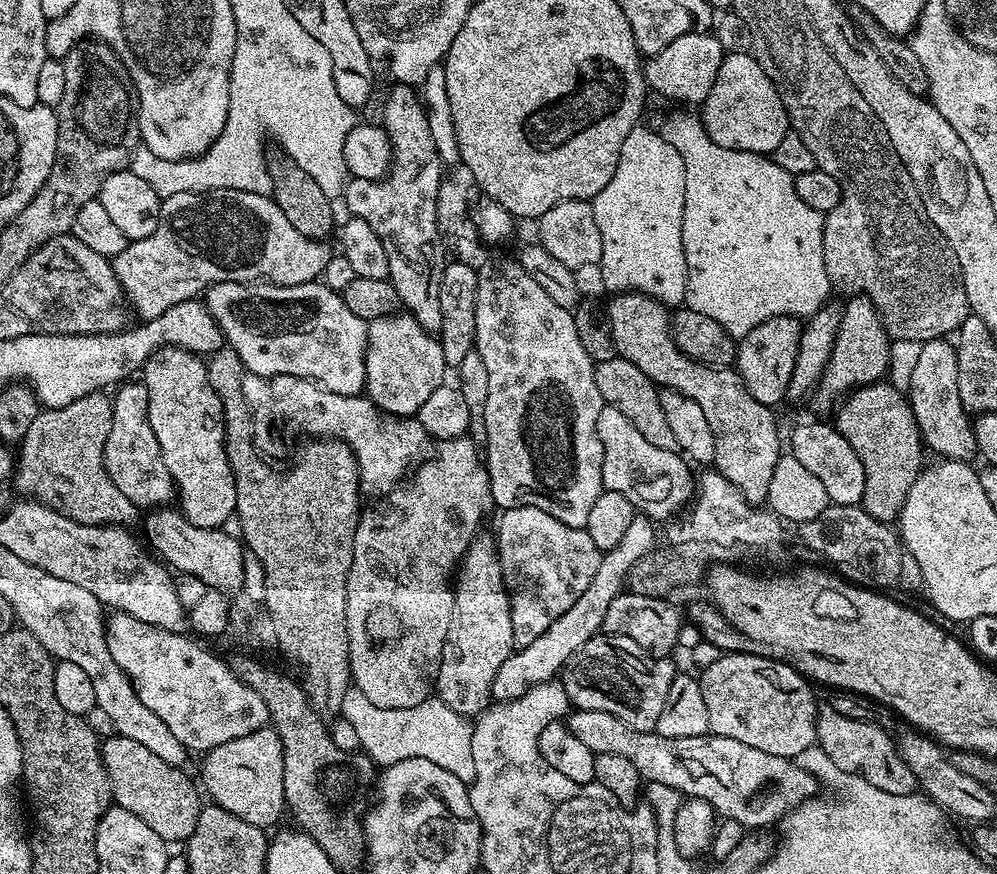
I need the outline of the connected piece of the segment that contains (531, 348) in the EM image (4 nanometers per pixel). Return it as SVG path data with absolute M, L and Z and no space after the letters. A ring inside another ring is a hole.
M519 259L492 260L489 264L482 264L484 263L481 263L478 268L478 306L476 307L476 347L474 352L477 357L480 355L480 364L484 367L485 380L482 405L485 410L484 420L486 438L488 439L486 456L496 456L496 452L500 452L500 468L504 468L504 452L512 452L512 448L508 448L508 444L516 444L516 428L520 428L522 452L526 452L526 458L530 462L530 470L532 470L532 476L536 480L538 492L544 496L544 502L540 504L538 494L534 492L534 486L526 486L524 488L526 502L522 502L522 506L534 506L538 510L546 510L546 514L558 518L558 522L562 522L571 528L587 529L590 509L593 508L594 502L598 502L601 492L604 491L604 483L602 482L604 455L602 454L602 442L598 438L596 427L598 426L598 414L606 405L602 394L598 394L596 370L592 359L588 357L586 350L582 350L582 342L578 339L575 315L569 309L558 306L558 302L554 302L554 298L550 298L550 294L546 294L546 290L542 290L542 286L538 286L538 282L534 282L534 278L530 278L530 274L526 274L526 270L520 265Z

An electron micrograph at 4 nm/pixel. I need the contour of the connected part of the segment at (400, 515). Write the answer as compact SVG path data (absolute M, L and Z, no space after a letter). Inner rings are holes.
M467 435L457 436L454 440L439 441L440 449L436 452L436 460L425 459L411 473L410 479L399 490L393 490L383 497L381 508L365 515L356 527L354 534L354 562L350 566L350 574L346 582L346 634L348 635L348 668L352 672L351 683L374 702L374 706L382 709L398 710L418 706L418 702L427 700L434 692L439 663L442 662L443 643L446 642L447 631L452 625L455 614L455 594L453 592L454 573L467 554L468 547L481 531L480 523L488 511L493 511L492 486L488 477L481 449Z

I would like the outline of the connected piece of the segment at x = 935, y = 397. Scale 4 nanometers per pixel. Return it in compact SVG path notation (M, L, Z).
M937 338L921 343L921 356L912 369L906 395L914 410L922 439L931 451L933 448L937 452L937 457L968 462L973 459L972 455L977 455L973 421L958 394L956 349L947 339Z

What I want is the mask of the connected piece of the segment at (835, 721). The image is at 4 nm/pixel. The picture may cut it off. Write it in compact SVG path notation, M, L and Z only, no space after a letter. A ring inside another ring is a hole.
M830 704L817 709L816 739L817 745L828 758L844 773L856 774L869 784L890 794L909 795L917 791L918 780L908 768L898 751L895 739L890 738L889 731L879 724L866 723L862 720L846 718L839 714Z

